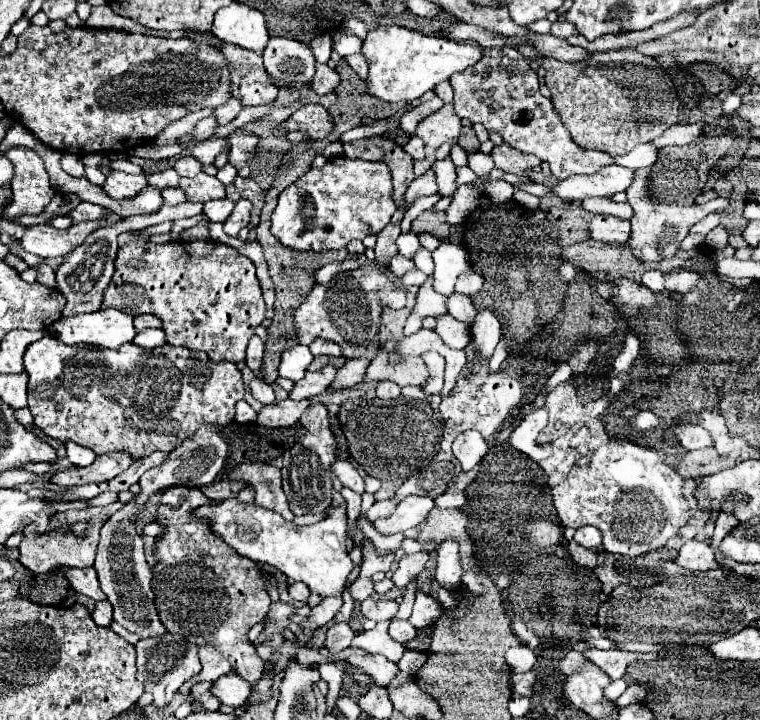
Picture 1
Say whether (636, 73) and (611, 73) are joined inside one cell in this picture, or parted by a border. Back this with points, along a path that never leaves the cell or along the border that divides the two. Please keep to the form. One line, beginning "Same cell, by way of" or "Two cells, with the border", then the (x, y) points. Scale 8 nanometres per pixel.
Same cell, by way of (623, 74)

